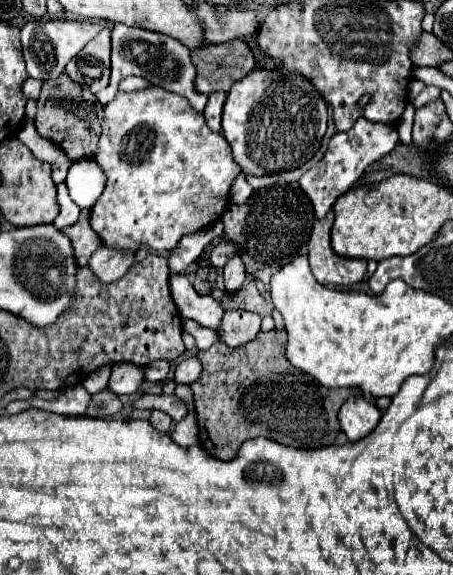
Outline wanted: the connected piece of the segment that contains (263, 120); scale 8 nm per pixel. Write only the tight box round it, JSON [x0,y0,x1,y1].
[223,68,327,176]

